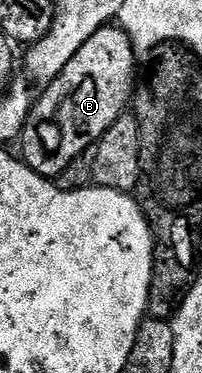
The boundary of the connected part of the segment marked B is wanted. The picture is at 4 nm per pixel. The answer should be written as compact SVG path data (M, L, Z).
M106 27L95 31L79 51L63 67L63 71L54 81L44 86L42 97L38 96L33 102L32 109L29 110L29 117L25 120L25 127L21 130L19 138L20 156L30 169L35 170L40 177L56 179L84 149L96 146L101 137L126 112L131 98L135 93L133 85L133 72L137 69L138 54L135 52L131 39L119 27Z

